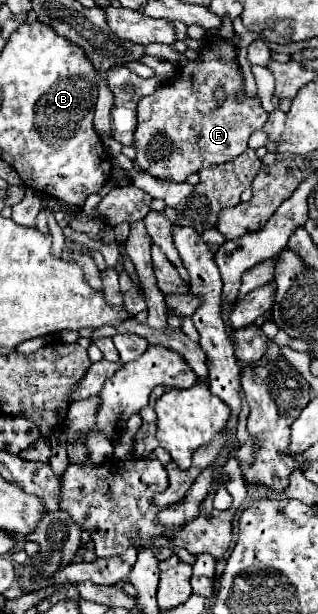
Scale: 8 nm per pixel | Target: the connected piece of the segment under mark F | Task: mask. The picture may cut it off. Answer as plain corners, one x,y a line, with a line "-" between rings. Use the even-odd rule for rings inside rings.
209,36
197,54
195,60
189,60
183,66
177,66
173,78
161,84
151,96
143,96
137,104
137,130
133,134
133,148
137,152
135,162
147,174
157,180
171,180
171,182
185,182
189,174
199,172
201,168
213,164
225,164
235,160
241,152
247,150
249,136
263,128
269,114
263,110
259,96
247,96
243,78
237,64
237,50
235,46
219,36
-
215,92
225,92
225,102
215,98

